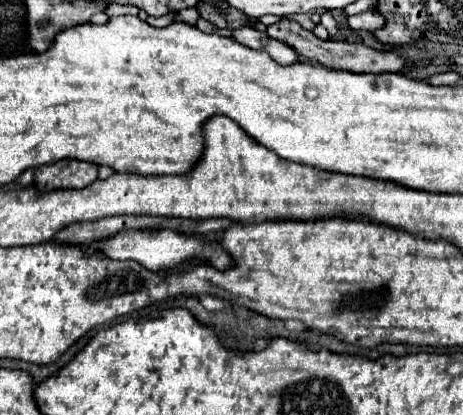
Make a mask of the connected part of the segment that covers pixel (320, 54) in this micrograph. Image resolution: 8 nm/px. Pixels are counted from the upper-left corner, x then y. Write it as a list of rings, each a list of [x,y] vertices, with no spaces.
[[[281,18],[279,22],[267,26],[267,34],[271,38],[281,40],[281,42],[289,44],[291,48],[295,48],[303,60],[319,62],[331,70],[347,70],[347,72],[355,72],[355,74],[383,74],[383,72],[399,72],[405,64],[405,60],[395,56],[395,54],[383,54],[383,52],[377,52],[377,50],[363,46],[363,44],[357,44],[357,42],[319,40],[313,32],[305,30],[301,24],[297,24],[295,20],[289,20],[289,18]]]

